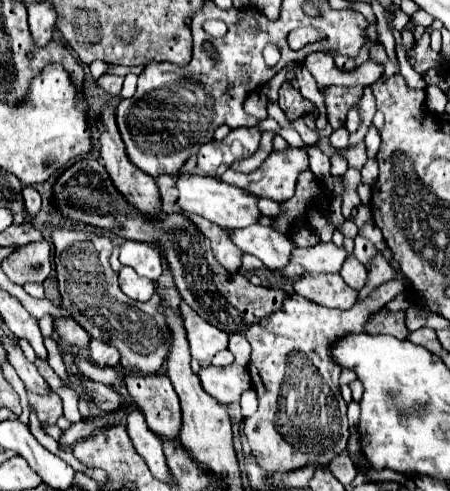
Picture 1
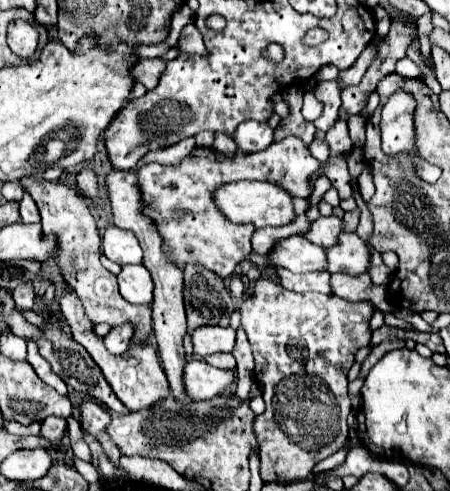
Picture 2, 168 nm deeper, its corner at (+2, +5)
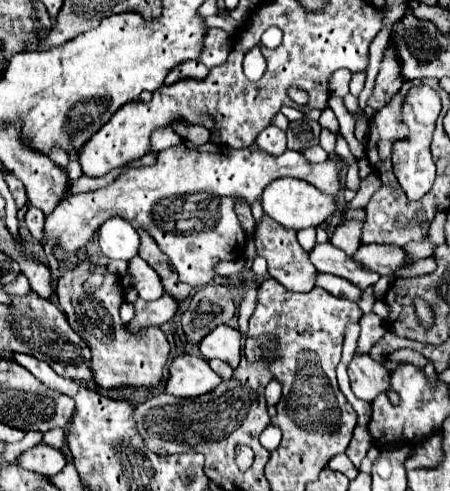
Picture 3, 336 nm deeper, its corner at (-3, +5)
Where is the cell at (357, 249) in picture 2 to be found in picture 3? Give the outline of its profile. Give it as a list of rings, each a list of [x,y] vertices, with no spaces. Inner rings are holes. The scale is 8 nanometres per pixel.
[[[372,243],[372,245],[360,245],[360,249],[356,251],[354,259],[362,265],[366,265],[368,269],[380,273],[380,275],[390,275],[394,277],[396,271],[404,269],[408,265],[406,261],[406,251],[404,247],[400,245],[378,245],[378,243]]]

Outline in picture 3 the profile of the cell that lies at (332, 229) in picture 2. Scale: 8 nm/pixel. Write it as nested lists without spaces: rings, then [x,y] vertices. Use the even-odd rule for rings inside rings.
[[[342,223],[334,231],[330,243],[340,247],[342,251],[346,251],[352,257],[356,253],[356,249],[360,247],[360,229],[362,229],[362,223]]]

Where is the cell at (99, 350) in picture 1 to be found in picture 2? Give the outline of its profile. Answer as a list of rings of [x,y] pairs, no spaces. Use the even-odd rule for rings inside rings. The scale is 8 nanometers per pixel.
[[[121,325],[121,327],[113,327],[105,337],[103,343],[105,347],[113,353],[113,355],[121,355],[129,349],[129,341],[133,335],[133,327],[131,325]]]

